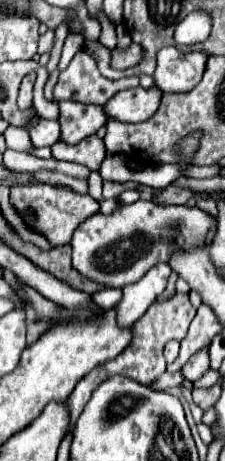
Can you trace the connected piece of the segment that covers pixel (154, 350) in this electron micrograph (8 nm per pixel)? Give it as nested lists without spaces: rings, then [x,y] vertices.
[[[174,294],[170,298],[166,298],[164,302],[154,302],[146,314],[134,324],[134,338],[132,338],[132,344],[122,352],[118,354],[116,358],[96,366],[96,370],[92,370],[90,374],[86,374],[78,386],[74,388],[74,392],[68,396],[68,406],[70,406],[70,428],[74,426],[76,418],[82,414],[84,406],[88,404],[88,398],[92,396],[92,390],[96,386],[100,386],[100,382],[108,380],[110,376],[114,374],[126,374],[128,378],[140,382],[140,384],[150,384],[152,380],[156,380],[162,372],[164,372],[164,366],[166,366],[166,360],[164,360],[164,346],[170,342],[170,340],[184,340],[186,332],[188,332],[188,326],[192,322],[196,314],[196,308],[190,304],[188,300],[188,294]]]

